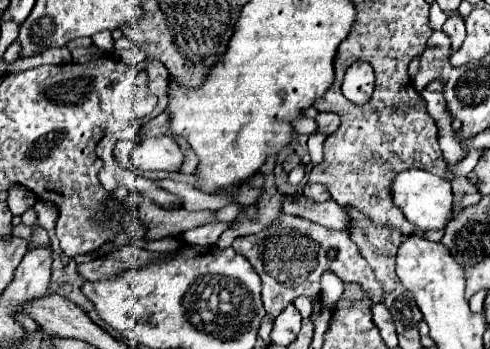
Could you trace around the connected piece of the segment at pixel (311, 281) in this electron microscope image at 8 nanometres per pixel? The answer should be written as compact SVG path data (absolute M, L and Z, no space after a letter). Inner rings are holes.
M280 214L280 218L274 220L266 232L240 236L234 240L232 248L238 254L246 256L256 268L256 272L260 274L262 300L266 306L266 314L272 320L282 312L282 308L292 304L298 294L306 294L308 298L314 298L316 294L320 294L320 274L328 268L336 272L342 278L342 282L362 284L362 288L372 296L374 302L382 302L380 284L376 284L376 278L372 276L372 268L368 268L368 262L362 258L358 246L350 240L347 232L330 230L298 216ZM302 248L306 248L308 254L302 254ZM328 250L336 250L336 256L332 262L328 262L326 258ZM298 260L306 260L306 262L298 262Z

